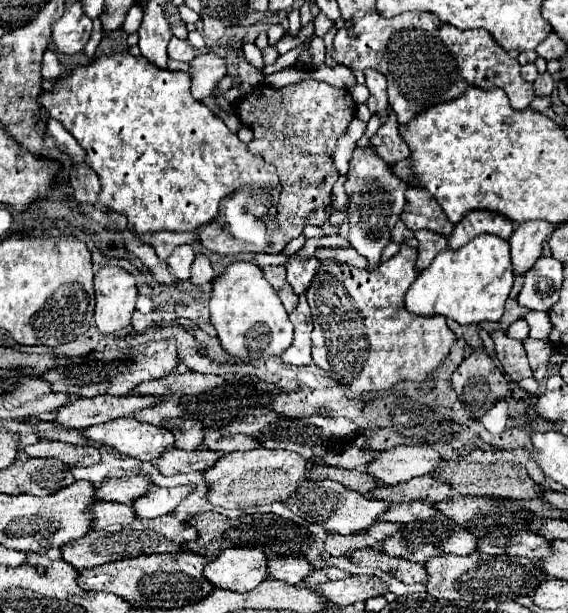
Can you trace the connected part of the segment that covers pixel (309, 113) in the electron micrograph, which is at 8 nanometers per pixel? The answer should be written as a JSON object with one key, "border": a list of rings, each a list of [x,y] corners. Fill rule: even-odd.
{"border":[[[302,81],[294,83],[282,89],[262,89],[254,91],[238,101],[238,117],[244,125],[248,125],[254,131],[254,141],[248,145],[252,153],[260,153],[266,161],[270,161],[278,169],[282,193],[280,193],[280,205],[274,207],[266,201],[268,195],[254,189],[240,189],[234,195],[224,199],[222,215],[224,221],[212,221],[210,225],[202,227],[198,231],[200,241],[206,249],[222,253],[222,255],[238,255],[238,253],[280,253],[294,237],[302,233],[306,225],[318,225],[322,227],[328,221],[326,207],[332,201],[332,187],[338,181],[340,173],[334,167],[334,149],[338,137],[346,133],[348,123],[354,117],[356,103],[350,97],[348,89],[336,89],[322,81]]]}

